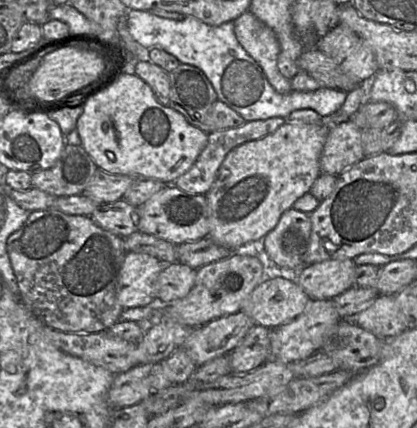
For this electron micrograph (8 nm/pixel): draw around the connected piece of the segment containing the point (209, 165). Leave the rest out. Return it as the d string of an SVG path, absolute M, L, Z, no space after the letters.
M271 117L265 120L245 122L242 126L237 128L224 129L209 133L207 145L197 158L194 165L186 173L181 175L175 181L174 185L191 194L206 194L212 188L221 164L232 149L243 143L257 140L273 133L283 125L285 121L286 119L282 117Z

